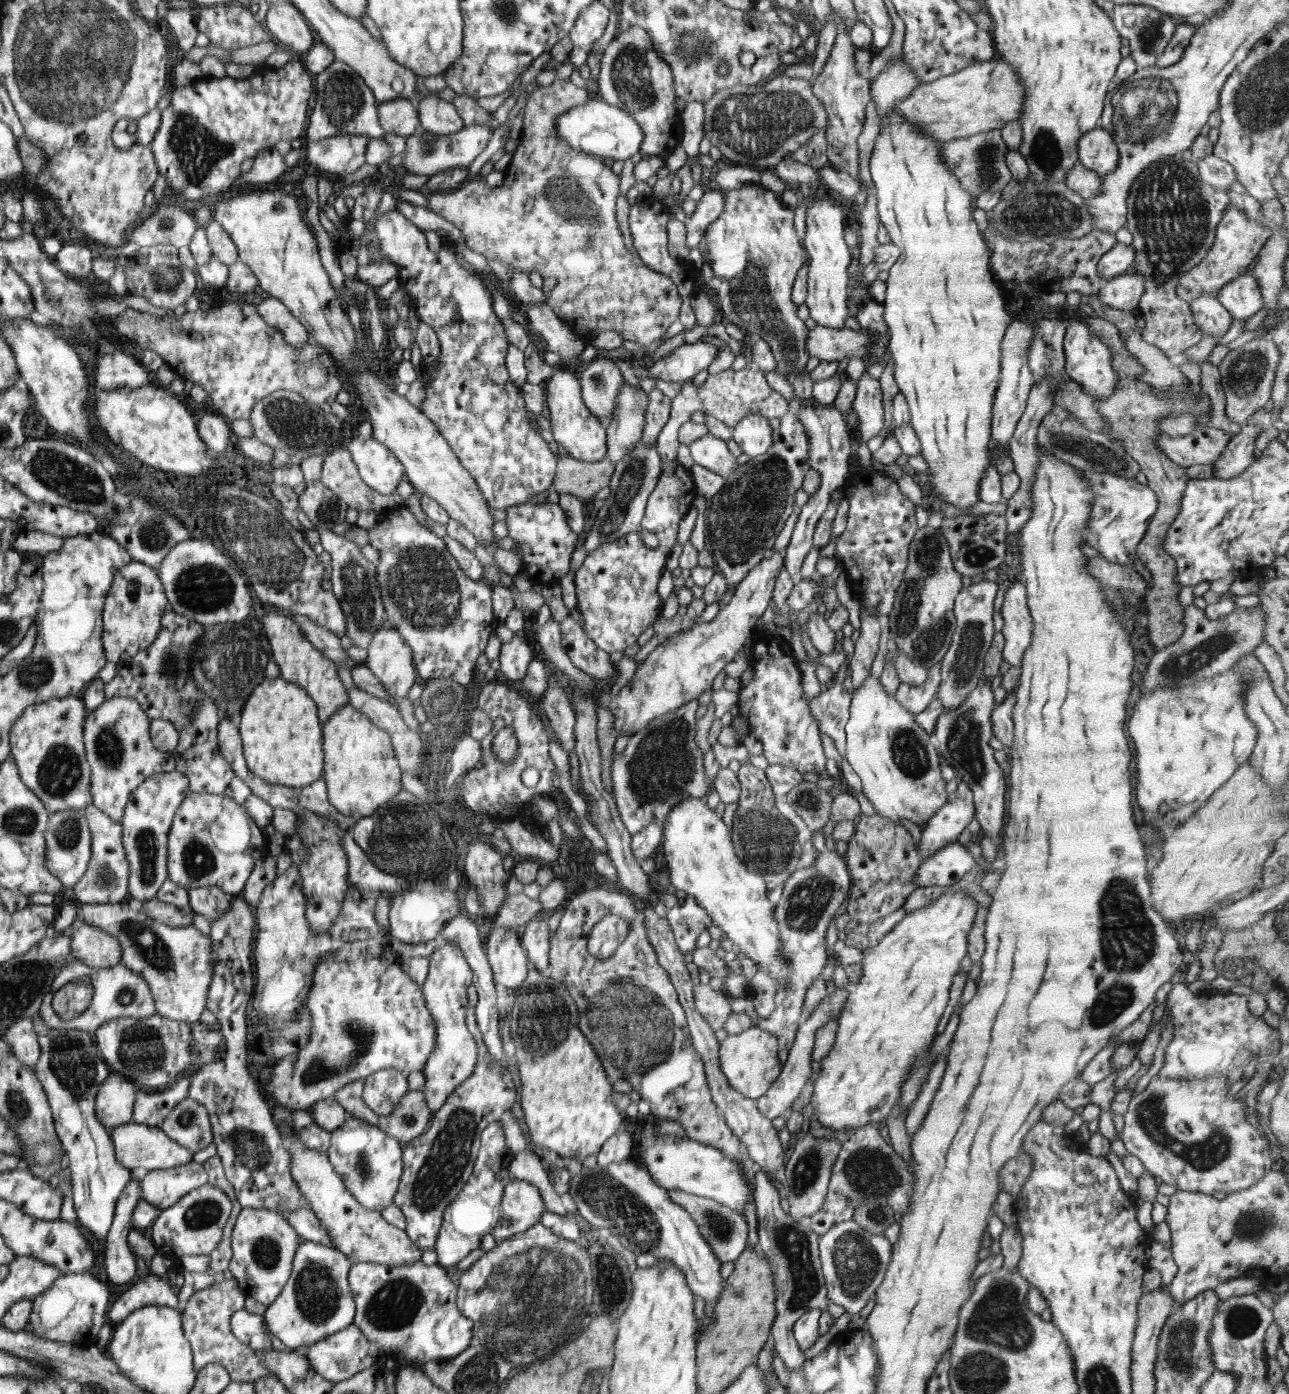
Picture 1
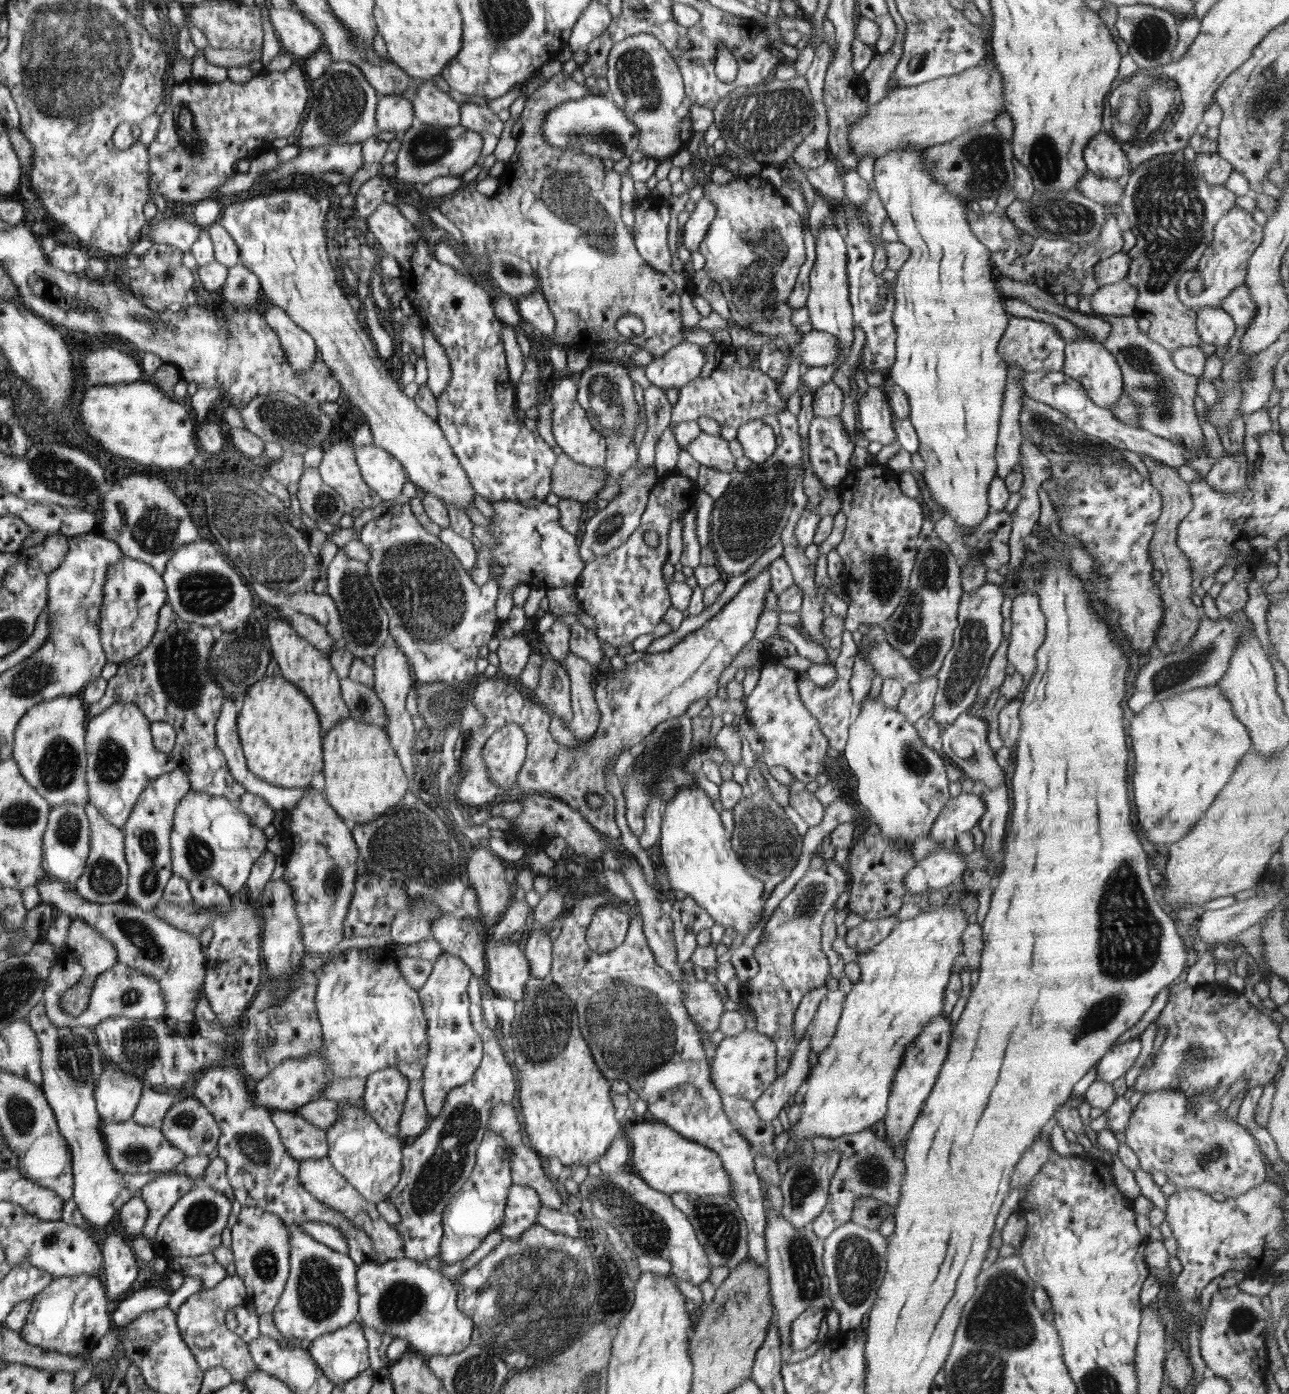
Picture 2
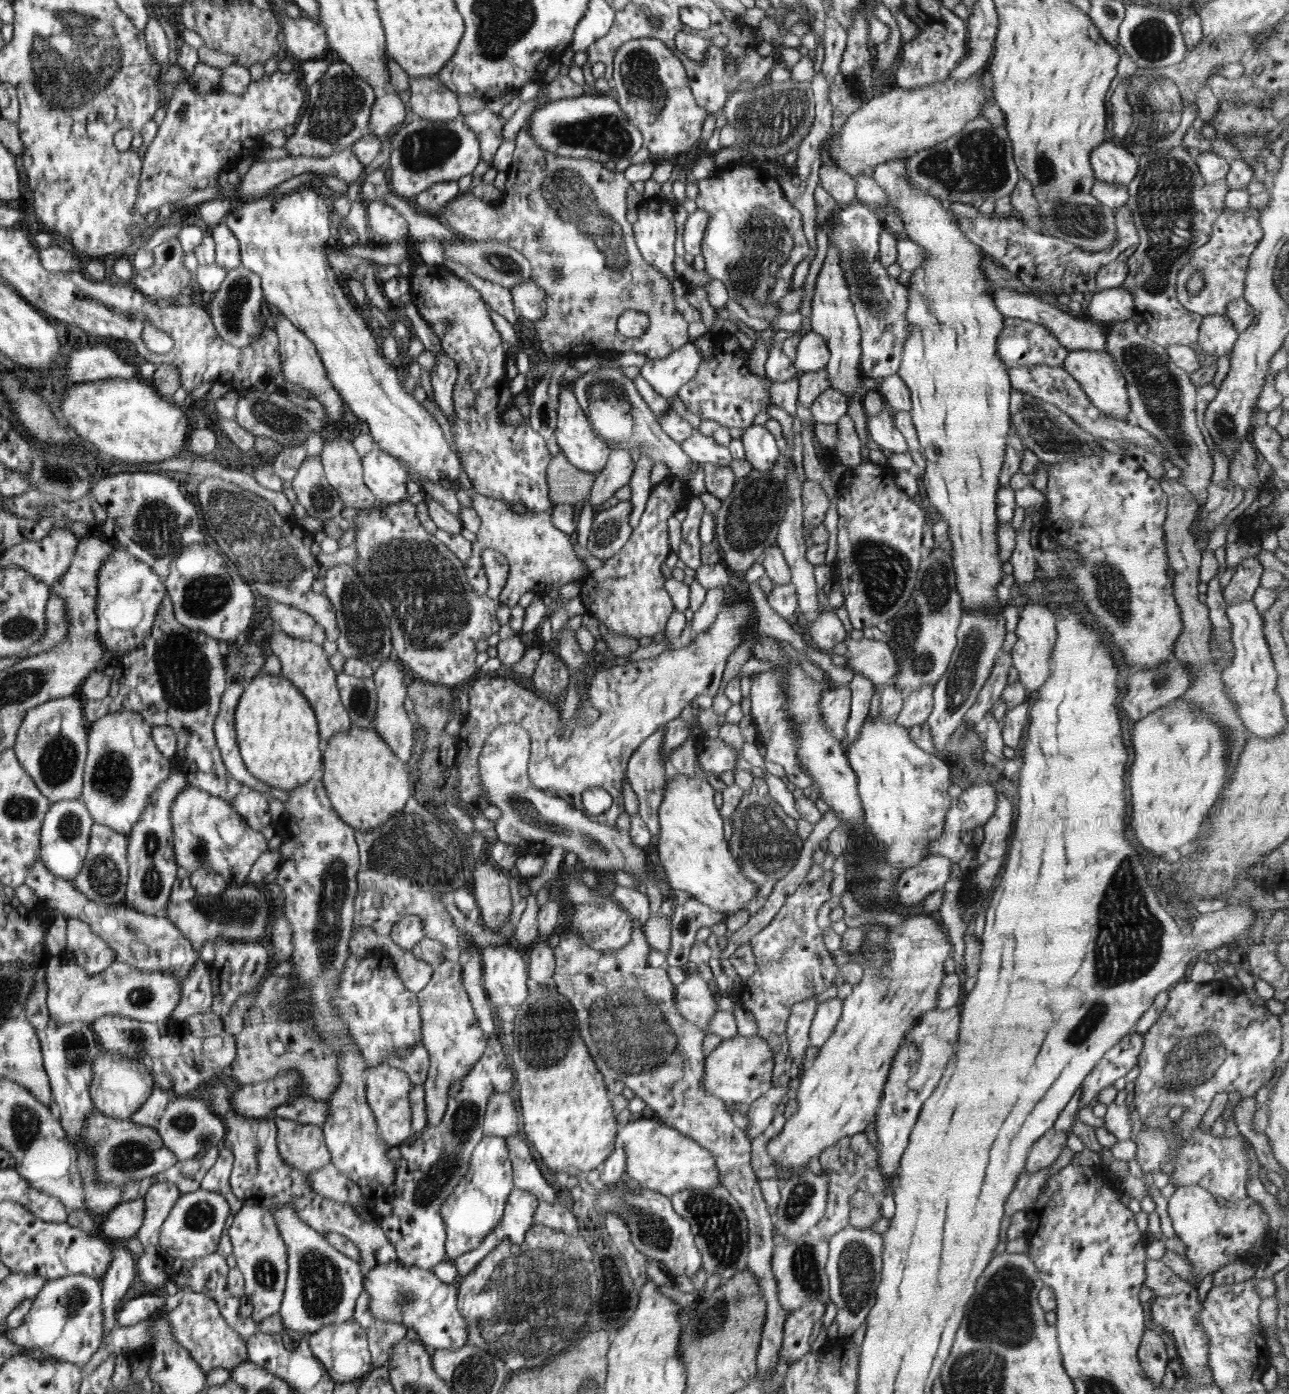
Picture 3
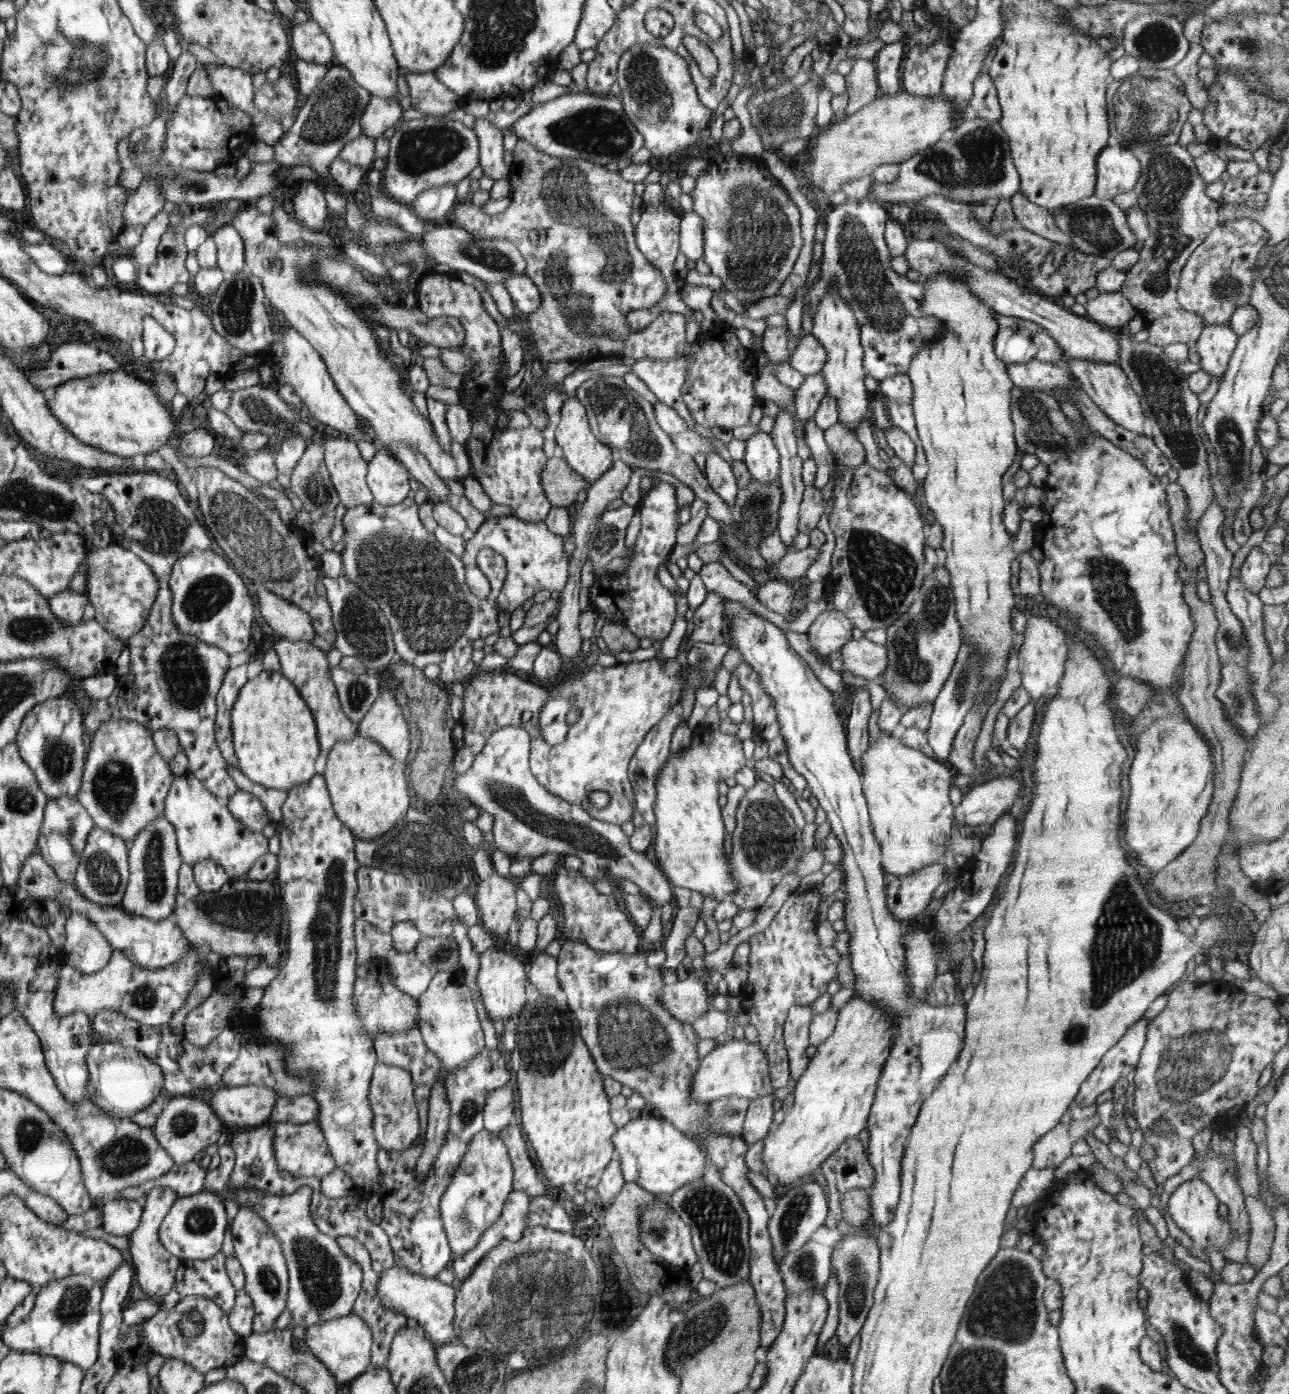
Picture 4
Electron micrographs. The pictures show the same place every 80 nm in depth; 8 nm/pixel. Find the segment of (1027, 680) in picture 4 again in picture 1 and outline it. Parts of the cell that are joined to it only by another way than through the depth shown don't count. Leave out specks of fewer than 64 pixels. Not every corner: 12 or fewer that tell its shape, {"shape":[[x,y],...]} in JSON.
{"shape":[[1014,581],[1000,614],[1003,658],[1022,668],[1032,642],[1033,618],[1026,585]]}

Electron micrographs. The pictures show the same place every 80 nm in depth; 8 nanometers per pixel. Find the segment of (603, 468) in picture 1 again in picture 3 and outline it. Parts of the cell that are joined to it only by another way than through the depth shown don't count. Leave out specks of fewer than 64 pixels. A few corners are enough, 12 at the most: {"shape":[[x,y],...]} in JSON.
{"shape":[[562,453],[547,468],[554,505],[589,500],[596,474]]}

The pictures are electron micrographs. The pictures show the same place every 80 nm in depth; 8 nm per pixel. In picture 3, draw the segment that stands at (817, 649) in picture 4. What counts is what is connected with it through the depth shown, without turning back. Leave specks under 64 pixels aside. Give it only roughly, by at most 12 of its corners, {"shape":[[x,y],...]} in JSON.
{"shape":[[832,610],[811,623],[812,645],[827,654],[846,639]]}

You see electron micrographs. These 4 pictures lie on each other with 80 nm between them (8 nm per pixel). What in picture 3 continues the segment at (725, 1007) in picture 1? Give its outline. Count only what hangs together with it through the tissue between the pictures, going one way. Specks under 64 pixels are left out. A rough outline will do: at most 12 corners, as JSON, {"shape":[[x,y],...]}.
{"shape":[[698,973],[675,986],[680,1014],[703,1031],[719,994]]}

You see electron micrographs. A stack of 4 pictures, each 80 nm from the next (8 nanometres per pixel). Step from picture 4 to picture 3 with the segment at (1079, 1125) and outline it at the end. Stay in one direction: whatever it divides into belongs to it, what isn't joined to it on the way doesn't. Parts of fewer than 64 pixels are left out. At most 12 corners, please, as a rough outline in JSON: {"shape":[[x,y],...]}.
{"shape":[[1050,1129],[1032,1144],[1024,1173],[1052,1167],[1068,1131]]}

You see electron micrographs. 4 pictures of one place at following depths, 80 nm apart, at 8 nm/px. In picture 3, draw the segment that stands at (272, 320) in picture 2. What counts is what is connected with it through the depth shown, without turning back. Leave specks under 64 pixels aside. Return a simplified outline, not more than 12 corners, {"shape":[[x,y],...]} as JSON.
{"shape":[[276,318],[285,379],[340,420],[343,399],[315,344]]}

